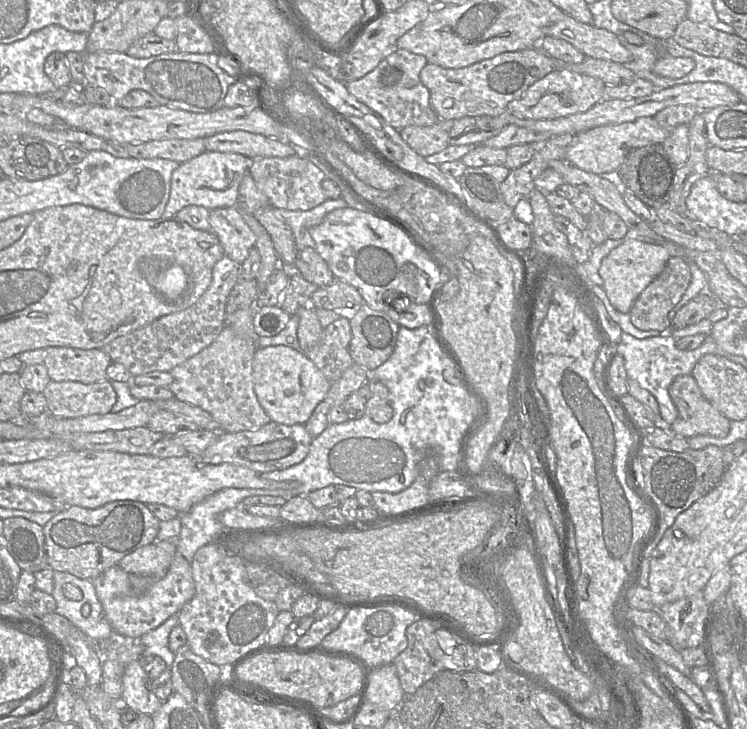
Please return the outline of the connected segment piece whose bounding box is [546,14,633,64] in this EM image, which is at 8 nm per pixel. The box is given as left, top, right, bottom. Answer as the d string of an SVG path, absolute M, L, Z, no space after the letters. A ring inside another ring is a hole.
M568 14L548 26L546 35L569 42L586 57L621 64L633 59L633 55L621 43L618 35L593 24L580 22Z

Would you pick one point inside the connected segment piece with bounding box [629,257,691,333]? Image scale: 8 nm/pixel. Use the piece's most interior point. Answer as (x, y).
(650, 310)

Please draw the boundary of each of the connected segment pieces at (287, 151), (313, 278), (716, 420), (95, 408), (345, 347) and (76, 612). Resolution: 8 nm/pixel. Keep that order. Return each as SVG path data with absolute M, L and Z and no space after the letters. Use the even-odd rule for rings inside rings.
M247 131L221 132L204 138L206 151L238 153L248 158L296 155L289 143Z
M310 247L297 251L294 271L319 288L330 285L336 279L327 263Z
M677 376L668 392L678 411L676 420L670 426L674 433L685 438L696 435L727 436L731 421L703 396L693 376Z
M109 379L92 384L51 380L42 393L47 401L47 413L57 418L107 414L116 403Z
M341 316L324 328L321 341L305 353L331 383L354 363L349 353L351 337L349 319Z
M54 570L52 595L56 600L55 612L66 617L90 639L109 639L114 636L113 629L104 616L92 579L81 579L68 572ZM65 583L77 586L82 592L82 599L68 599L63 592Z

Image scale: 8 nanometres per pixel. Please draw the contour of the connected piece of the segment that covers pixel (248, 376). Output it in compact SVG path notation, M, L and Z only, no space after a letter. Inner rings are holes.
M225 325L209 346L170 371L173 382L168 388L176 399L208 412L227 433L257 430L271 421L254 391L253 359L257 349L258 340L245 339Z

